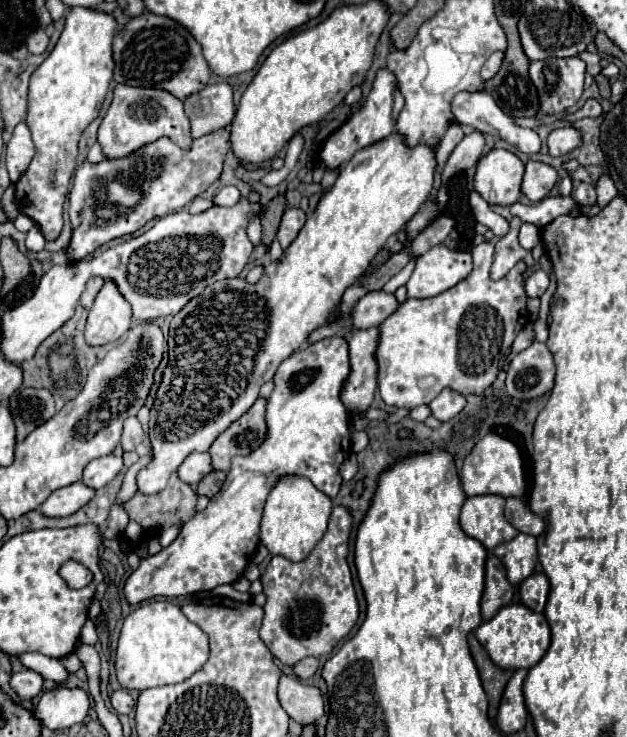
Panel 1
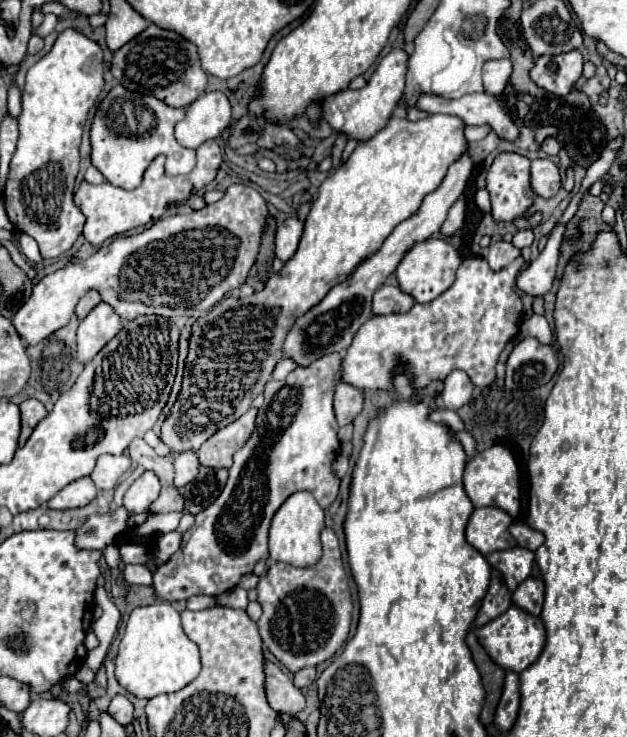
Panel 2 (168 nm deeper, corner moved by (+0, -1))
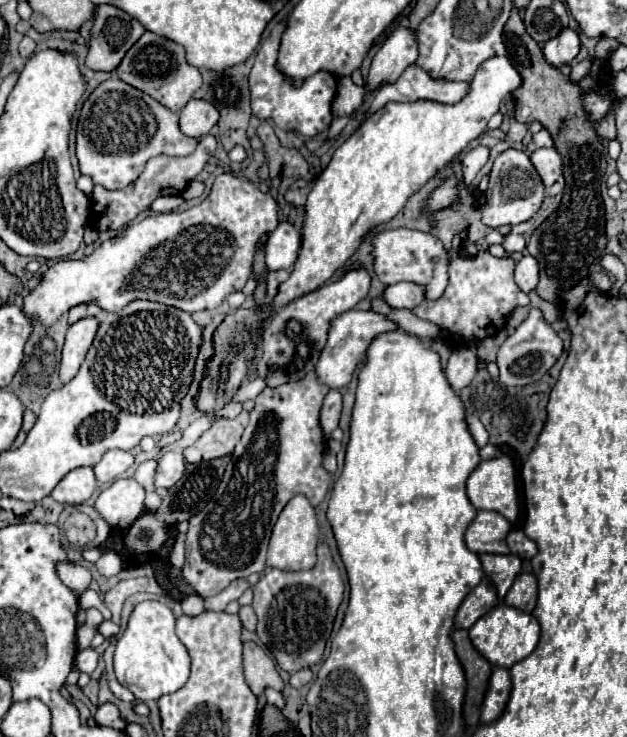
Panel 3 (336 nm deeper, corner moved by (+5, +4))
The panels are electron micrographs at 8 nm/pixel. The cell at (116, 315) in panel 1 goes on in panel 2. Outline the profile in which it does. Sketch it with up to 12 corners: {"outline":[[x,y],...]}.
{"outline":[[98,304],[78,326],[76,358],[88,364],[120,332],[120,316]]}

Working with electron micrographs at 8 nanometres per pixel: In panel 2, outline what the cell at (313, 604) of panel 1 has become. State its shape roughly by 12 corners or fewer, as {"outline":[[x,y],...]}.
{"outline":[[334,530],[316,566],[274,562],[260,638],[292,674],[332,658],[352,598]]}

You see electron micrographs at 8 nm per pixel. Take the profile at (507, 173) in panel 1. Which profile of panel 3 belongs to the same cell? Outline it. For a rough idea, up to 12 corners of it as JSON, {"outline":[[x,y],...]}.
{"outline":[[525,151],[493,161],[483,223],[537,213],[545,187]]}

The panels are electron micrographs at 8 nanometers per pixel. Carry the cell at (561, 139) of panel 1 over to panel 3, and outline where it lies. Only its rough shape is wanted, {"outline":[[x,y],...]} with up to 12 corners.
{"outline":[[545,129],[533,135],[527,145],[529,153],[541,147],[553,147],[551,135]]}

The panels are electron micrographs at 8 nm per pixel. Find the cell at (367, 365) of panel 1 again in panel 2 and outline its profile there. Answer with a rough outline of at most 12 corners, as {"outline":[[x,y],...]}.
{"outline":[[338,382],[334,414],[340,426],[362,410],[362,394]]}

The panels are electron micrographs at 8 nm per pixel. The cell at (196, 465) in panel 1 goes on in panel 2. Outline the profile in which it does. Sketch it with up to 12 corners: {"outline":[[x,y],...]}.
{"outline":[[194,452],[174,458],[174,486],[182,488],[196,478],[200,462]]}

